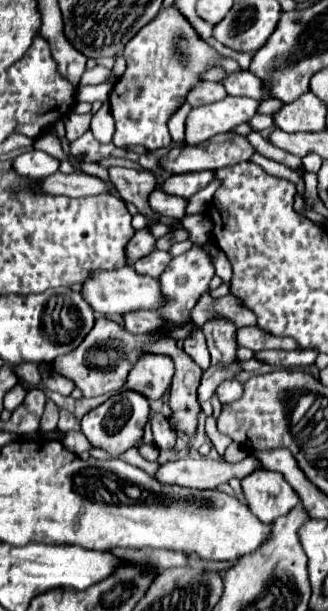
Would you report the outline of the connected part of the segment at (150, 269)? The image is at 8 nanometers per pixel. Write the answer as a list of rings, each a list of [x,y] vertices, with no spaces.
[[[152,251],[148,257],[138,259],[134,269],[136,269],[136,273],[148,275],[148,277],[160,277],[170,261],[172,261],[172,257],[166,251]]]

